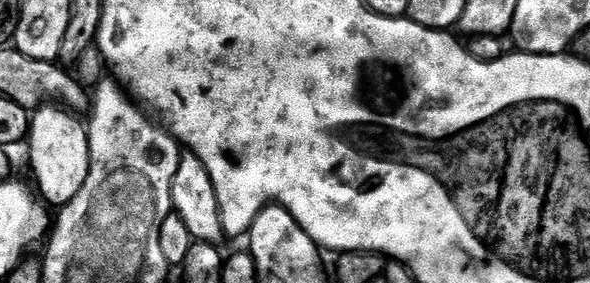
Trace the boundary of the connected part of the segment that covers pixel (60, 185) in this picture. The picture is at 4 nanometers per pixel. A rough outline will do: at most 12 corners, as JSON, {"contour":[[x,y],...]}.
{"contour":[[46,104],[28,143],[37,189],[61,208],[84,188],[90,135],[81,117]]}

